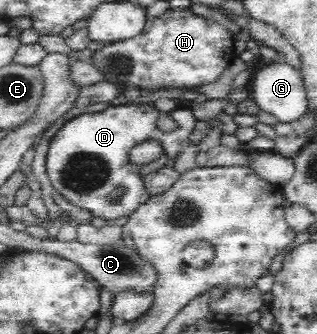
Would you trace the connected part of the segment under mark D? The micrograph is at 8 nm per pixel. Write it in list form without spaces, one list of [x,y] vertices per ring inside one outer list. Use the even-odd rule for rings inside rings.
[[[122,104],[109,106],[103,111],[96,111],[91,114],[80,114],[75,118],[67,119],[65,124],[51,137],[46,153],[46,173],[53,189],[63,195],[70,203],[86,209],[94,218],[105,220],[118,219],[118,217],[129,216],[142,202],[146,201],[150,194],[146,189],[144,177],[156,171],[166,164],[167,160],[176,159],[178,155],[187,147],[192,129],[198,119],[190,109],[176,109],[169,112],[170,117],[178,124],[178,129],[172,132],[164,132],[156,126],[156,121],[162,113],[153,104]],[[148,139],[156,139],[162,145],[162,153],[156,160],[142,165],[136,165],[129,161],[128,152],[134,145]]]

